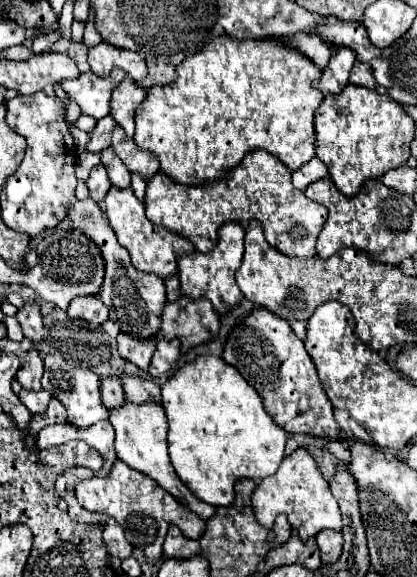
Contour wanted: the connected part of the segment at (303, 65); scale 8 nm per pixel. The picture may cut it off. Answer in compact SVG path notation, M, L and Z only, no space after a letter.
M230 37L212 39L208 49L202 49L180 63L172 85L156 85L148 91L148 97L136 109L134 141L140 149L156 153L160 169L184 185L218 179L254 149L266 149L288 169L298 169L316 155L314 111L324 95L318 89L312 89L312 81L318 79L320 73L322 71L310 57L304 57L304 53L284 45L276 37L260 37L252 41L232 41Z

